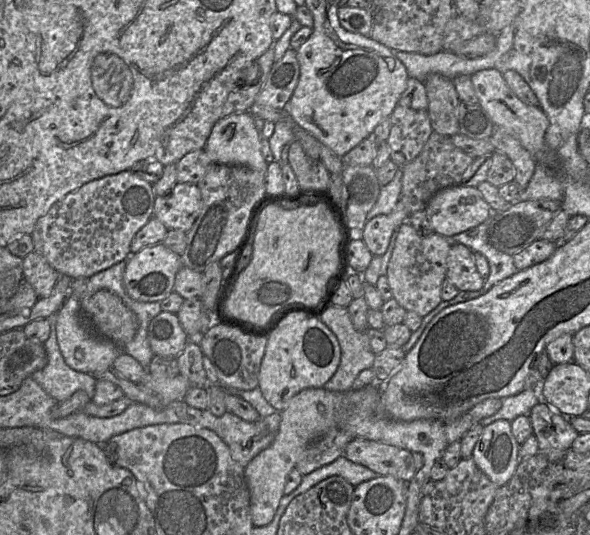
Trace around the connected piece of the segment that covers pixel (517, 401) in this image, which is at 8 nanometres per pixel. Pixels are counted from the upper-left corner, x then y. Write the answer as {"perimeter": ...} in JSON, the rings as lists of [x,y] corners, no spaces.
{"perimeter":[[[541,379],[532,389],[524,389],[515,395],[500,398],[501,408],[495,414],[483,418],[479,423],[485,427],[500,419],[511,422],[520,415],[528,415],[533,406],[539,402],[545,402],[542,398],[543,382],[544,379]]]}

